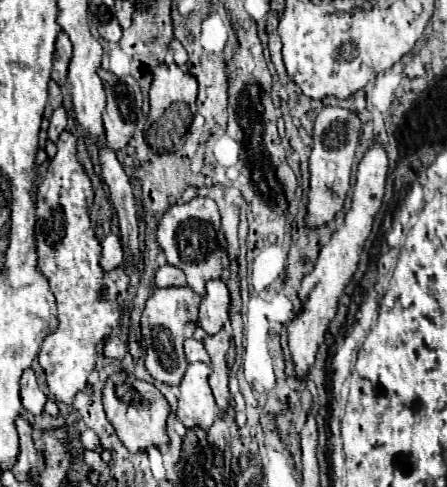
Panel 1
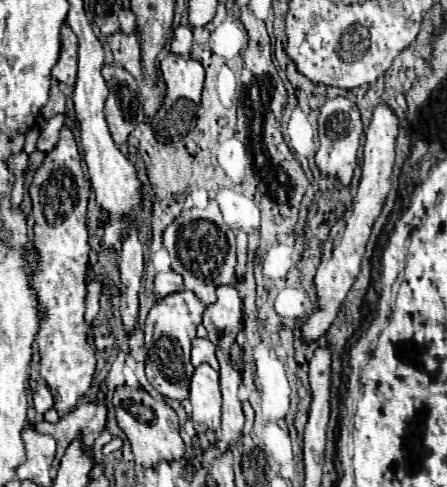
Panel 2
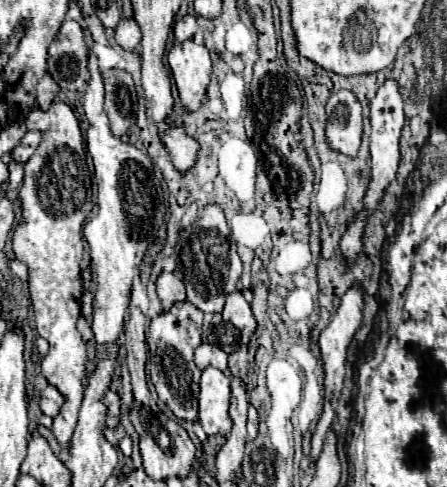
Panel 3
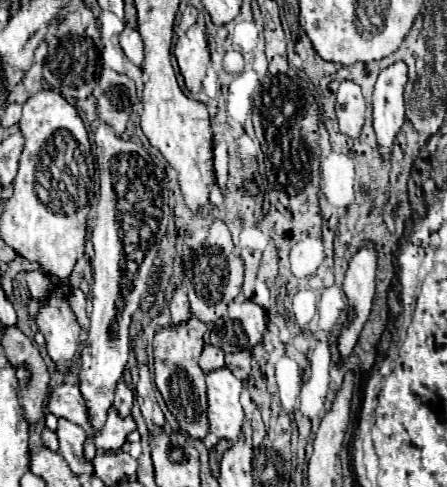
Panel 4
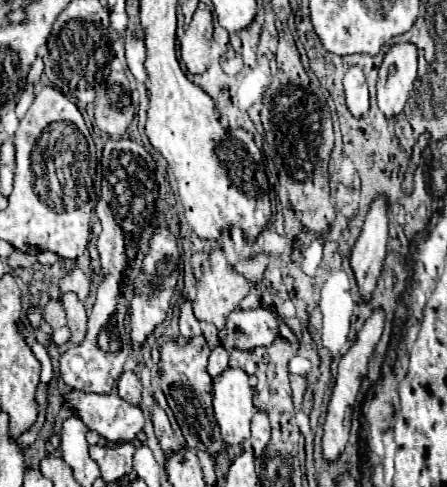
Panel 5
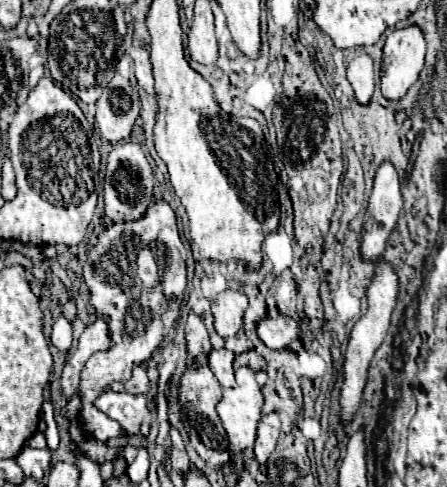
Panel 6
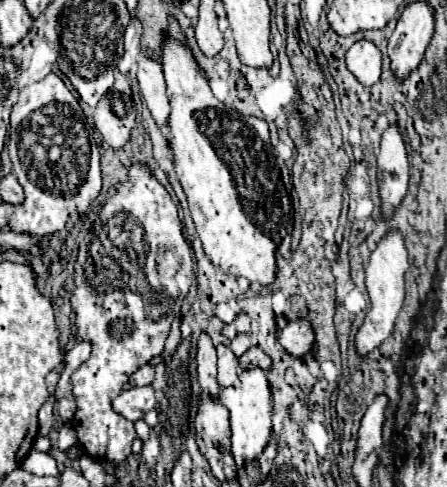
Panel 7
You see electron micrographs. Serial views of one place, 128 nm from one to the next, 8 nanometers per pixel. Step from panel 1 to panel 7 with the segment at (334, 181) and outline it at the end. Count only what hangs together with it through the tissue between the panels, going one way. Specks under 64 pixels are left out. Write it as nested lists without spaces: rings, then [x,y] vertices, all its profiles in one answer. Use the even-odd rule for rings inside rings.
[[[358,40],[346,52],[346,66],[364,86],[372,86],[380,80],[382,54],[374,42]]]

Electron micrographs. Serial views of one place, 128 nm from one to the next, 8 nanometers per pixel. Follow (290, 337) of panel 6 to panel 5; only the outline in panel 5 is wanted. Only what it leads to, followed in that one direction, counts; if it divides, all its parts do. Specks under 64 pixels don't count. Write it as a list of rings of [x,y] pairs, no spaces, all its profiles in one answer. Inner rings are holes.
[[[236,310],[220,332],[224,348],[270,346],[278,336],[278,322],[270,310]]]

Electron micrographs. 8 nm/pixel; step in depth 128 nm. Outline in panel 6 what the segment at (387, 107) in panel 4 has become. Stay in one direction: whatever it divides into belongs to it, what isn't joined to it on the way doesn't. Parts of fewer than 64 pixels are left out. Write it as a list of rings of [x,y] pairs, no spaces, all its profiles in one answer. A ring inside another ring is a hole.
[[[420,26],[392,30],[386,36],[382,60],[382,94],[388,100],[400,100],[418,80],[424,68],[426,40]]]

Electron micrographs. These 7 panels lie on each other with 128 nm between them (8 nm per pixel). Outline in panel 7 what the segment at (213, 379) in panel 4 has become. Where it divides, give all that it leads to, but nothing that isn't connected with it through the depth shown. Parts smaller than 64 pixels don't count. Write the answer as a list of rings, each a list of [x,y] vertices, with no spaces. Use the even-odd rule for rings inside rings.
[[[262,368],[244,370],[238,388],[222,388],[220,402],[230,410],[231,452],[236,462],[256,460],[272,436],[272,394]]]

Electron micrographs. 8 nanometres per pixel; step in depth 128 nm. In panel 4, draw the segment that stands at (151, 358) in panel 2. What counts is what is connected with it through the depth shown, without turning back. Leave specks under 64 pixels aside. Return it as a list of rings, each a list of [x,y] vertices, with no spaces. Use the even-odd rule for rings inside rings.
[[[190,318],[188,324],[182,326],[168,326],[162,328],[154,336],[154,370],[156,370],[156,386],[172,412],[178,420],[180,428],[194,440],[204,440],[208,434],[208,402],[206,402],[206,384],[204,372],[198,366],[198,358],[204,350],[204,332],[206,324]]]

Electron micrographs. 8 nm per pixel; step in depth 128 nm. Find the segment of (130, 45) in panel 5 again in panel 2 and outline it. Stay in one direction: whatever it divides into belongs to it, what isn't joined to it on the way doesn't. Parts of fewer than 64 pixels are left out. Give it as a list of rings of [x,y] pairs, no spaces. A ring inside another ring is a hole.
[[[130,10],[120,12],[120,32],[124,32],[124,34],[136,32],[136,16]]]

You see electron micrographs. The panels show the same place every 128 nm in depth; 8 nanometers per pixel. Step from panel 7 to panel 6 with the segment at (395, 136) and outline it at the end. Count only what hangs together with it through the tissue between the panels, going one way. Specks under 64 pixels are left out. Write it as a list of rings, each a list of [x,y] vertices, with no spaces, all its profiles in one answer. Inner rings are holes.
[[[382,162],[376,170],[374,190],[370,194],[368,210],[364,216],[362,232],[362,256],[366,260],[378,260],[386,248],[388,236],[396,226],[402,210],[402,192],[398,172],[392,162]]]

